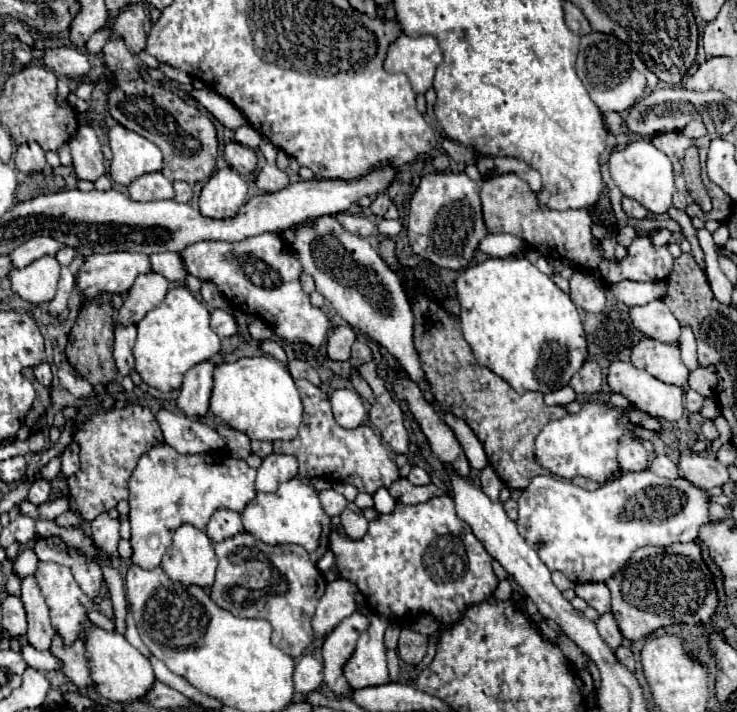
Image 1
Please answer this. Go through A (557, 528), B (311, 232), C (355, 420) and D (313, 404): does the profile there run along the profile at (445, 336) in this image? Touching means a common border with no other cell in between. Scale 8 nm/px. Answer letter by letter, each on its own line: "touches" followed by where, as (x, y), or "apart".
A: touches (528, 483)
B: touches (416, 350)
C: apart
D: apart

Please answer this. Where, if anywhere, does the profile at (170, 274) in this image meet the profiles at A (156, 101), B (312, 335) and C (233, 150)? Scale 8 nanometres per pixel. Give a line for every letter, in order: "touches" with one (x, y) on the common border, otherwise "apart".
A: apart
B: touches (181, 263)
C: apart

